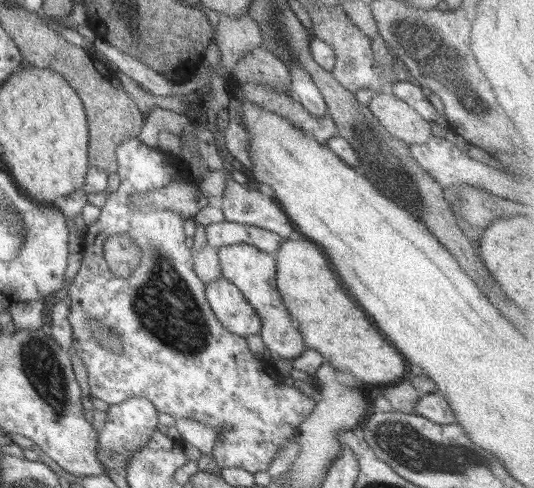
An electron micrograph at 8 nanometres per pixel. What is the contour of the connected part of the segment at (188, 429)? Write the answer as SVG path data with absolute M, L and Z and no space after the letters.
M176 419L174 433L183 443L192 443L202 456L211 454L218 440L218 429L194 419Z

